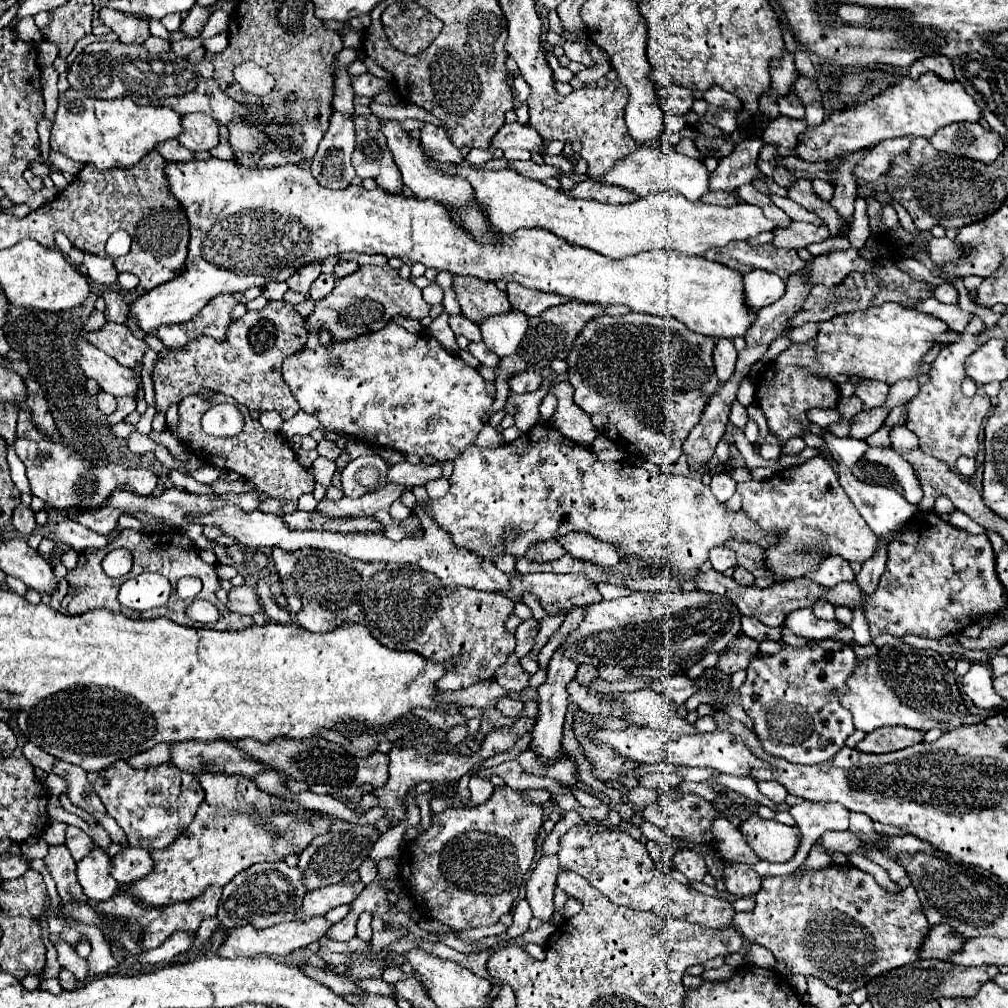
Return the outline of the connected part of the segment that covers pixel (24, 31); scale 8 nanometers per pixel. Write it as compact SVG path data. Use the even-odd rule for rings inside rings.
M33 17L19 19L19 23L15 25L15 31L17 31L19 39L23 39L23 41L31 41L31 43L41 43L43 41L43 33L37 29Z

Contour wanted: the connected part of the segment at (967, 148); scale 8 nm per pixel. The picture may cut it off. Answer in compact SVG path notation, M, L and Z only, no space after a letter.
M955 123L939 129L929 139L937 151L953 153L991 165L1005 151L1005 139L993 131L985 131L979 123Z

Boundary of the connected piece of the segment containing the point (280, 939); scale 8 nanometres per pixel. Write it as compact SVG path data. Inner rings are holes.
M317 915L317 917L309 917L309 919L303 919L303 921L291 921L291 923L279 923L279 925L273 925L273 927L267 927L267 929L251 929L251 925L243 925L243 929L233 929L229 931L229 937L227 941L221 945L219 949L219 955L221 957L237 957L237 955L243 955L243 957L253 957L253 955L287 955L291 953L293 949L299 949L299 947L307 947L309 943L313 941L319 941L327 929L331 927L333 923L327 921L325 917Z

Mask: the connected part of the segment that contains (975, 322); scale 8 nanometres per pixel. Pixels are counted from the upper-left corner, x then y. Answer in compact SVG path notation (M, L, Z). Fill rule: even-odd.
M973 315L969 325L963 333L959 333L959 341L953 345L947 345L941 349L939 357L933 361L929 377L931 381L927 385L921 385L919 395L909 403L909 415L907 415L907 429L913 431L919 437L921 449L931 455L935 455L939 461L947 463L951 469L955 467L957 457L967 455L975 457L979 451L979 431L983 425L983 419L987 417L991 403L989 397L965 397L961 393L961 383L967 377L965 373L965 359L979 347L979 333L985 331L985 323L979 315Z

